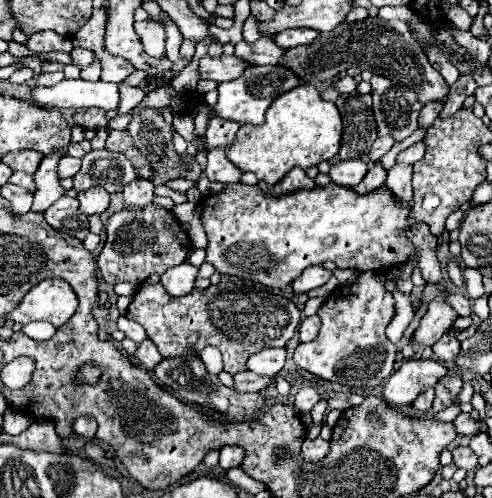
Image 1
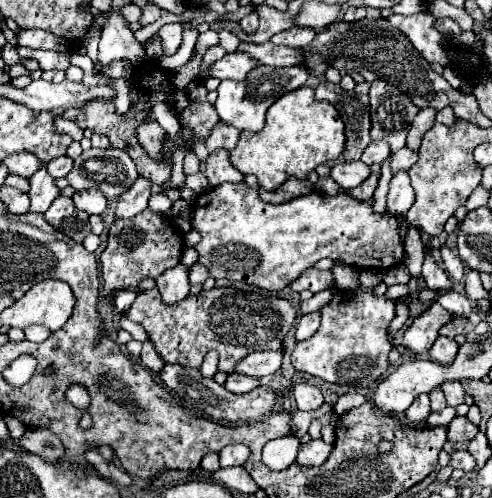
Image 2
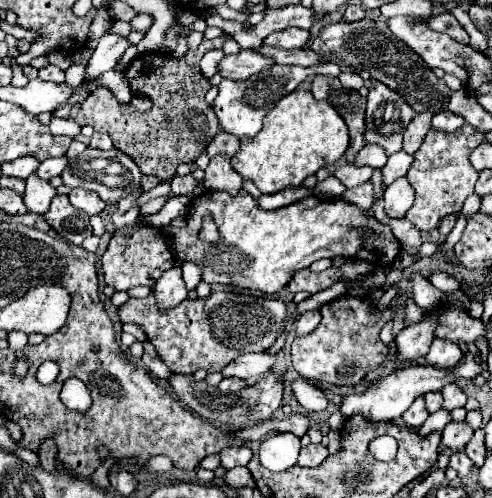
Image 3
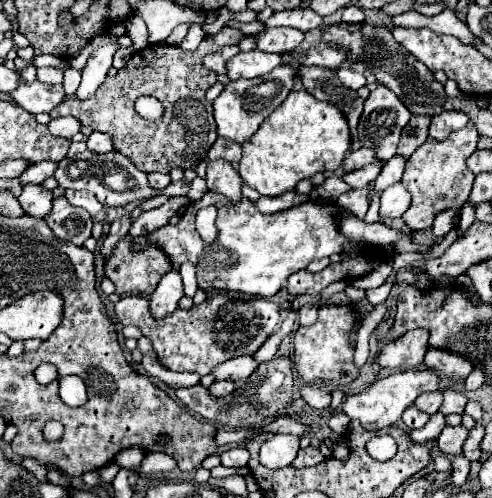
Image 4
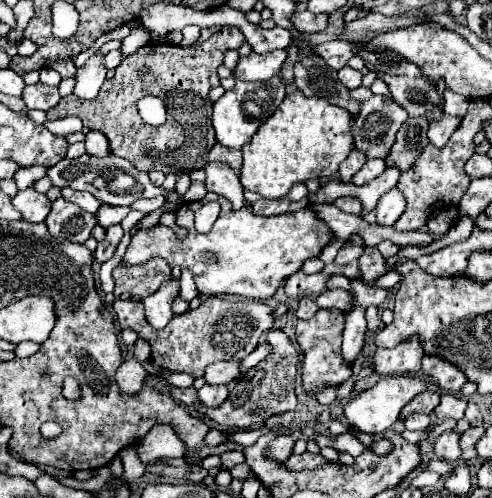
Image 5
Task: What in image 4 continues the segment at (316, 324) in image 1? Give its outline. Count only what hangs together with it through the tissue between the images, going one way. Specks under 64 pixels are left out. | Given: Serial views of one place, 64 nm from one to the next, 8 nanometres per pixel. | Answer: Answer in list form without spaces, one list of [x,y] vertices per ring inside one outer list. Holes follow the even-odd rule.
[[[304,304],[300,310],[298,310],[298,324],[300,326],[312,326],[318,318],[318,308],[312,306],[312,304]]]

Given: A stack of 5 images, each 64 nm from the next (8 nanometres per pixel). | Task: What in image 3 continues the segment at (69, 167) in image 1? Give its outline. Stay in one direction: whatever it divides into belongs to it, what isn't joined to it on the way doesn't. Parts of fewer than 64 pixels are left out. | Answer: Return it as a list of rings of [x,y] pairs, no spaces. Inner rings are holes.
[[[62,156],[62,158],[48,158],[40,164],[40,168],[34,172],[38,176],[44,176],[44,180],[50,180],[54,176],[60,176],[68,166],[68,158]]]

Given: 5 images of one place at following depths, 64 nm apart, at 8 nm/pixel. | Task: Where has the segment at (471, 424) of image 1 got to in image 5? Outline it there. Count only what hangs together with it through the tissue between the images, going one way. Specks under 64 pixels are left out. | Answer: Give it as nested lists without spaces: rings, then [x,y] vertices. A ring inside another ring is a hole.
[[[448,430],[444,434],[440,434],[434,442],[434,452],[440,460],[448,460],[448,462],[456,462],[460,460],[460,432],[456,430]]]

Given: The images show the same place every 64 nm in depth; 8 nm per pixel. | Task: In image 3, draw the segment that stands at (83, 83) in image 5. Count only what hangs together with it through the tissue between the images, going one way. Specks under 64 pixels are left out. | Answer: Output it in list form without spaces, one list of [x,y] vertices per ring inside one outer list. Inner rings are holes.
[[[106,32],[100,38],[100,44],[98,44],[96,52],[90,58],[86,74],[90,78],[98,78],[100,74],[112,70],[118,64],[120,56],[126,52],[128,46],[132,46],[132,44],[130,44],[130,40],[126,36],[118,36],[114,32]]]

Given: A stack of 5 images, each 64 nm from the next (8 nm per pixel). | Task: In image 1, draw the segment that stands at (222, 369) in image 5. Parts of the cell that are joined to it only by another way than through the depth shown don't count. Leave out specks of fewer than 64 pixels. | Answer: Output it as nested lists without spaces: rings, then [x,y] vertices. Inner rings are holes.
[[[268,348],[248,360],[248,370],[260,376],[276,376],[286,362],[286,348]]]

